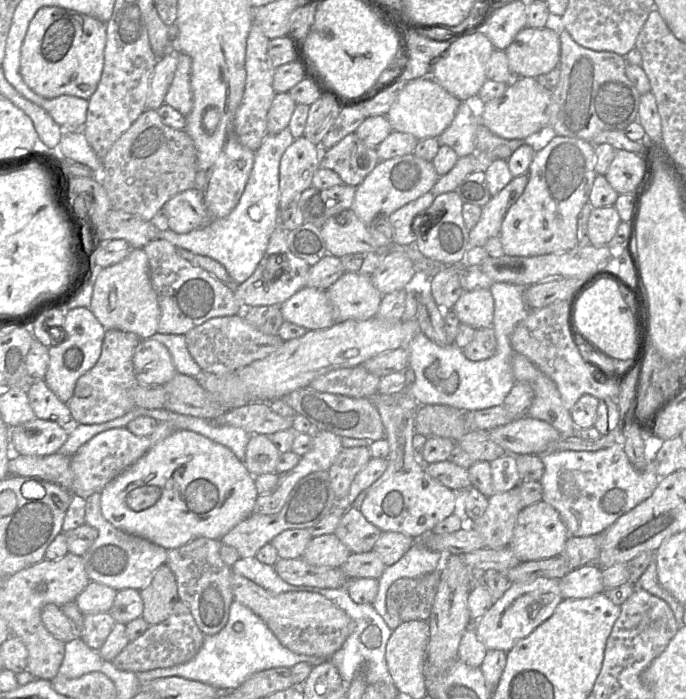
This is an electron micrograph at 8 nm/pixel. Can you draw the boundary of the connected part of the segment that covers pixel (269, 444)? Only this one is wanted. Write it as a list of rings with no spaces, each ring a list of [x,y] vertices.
[[[251,434],[246,447],[244,464],[254,477],[275,473],[280,454],[269,436]]]

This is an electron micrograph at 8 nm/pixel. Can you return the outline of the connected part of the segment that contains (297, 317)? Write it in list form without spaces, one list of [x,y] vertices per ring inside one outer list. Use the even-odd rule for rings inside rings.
[[[303,287],[280,305],[284,321],[309,330],[325,329],[335,324],[333,307],[326,290]]]

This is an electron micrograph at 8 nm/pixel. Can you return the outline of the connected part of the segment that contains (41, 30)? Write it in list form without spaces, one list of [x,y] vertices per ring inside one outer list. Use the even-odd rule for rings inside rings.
[[[40,8],[21,47],[21,76],[33,92],[44,98],[70,95],[88,100],[101,79],[105,46],[106,23],[70,9]]]

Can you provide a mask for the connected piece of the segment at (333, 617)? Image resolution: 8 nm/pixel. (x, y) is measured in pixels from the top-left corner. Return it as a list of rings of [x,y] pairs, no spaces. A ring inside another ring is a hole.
[[[233,573],[234,600],[258,615],[279,642],[296,654],[330,658],[354,630],[354,621],[335,603],[312,592],[272,593],[248,578]]]

